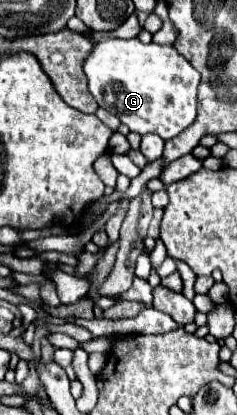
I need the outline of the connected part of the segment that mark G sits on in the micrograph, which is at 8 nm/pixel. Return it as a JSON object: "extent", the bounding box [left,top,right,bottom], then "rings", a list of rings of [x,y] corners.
{"extent":[83,37,201,139],"rings":[[[103,37],[85,59],[83,71],[99,107],[117,115],[121,123],[139,135],[155,133],[163,139],[173,139],[197,115],[197,85],[201,77],[173,45],[145,45],[139,39]]]}

